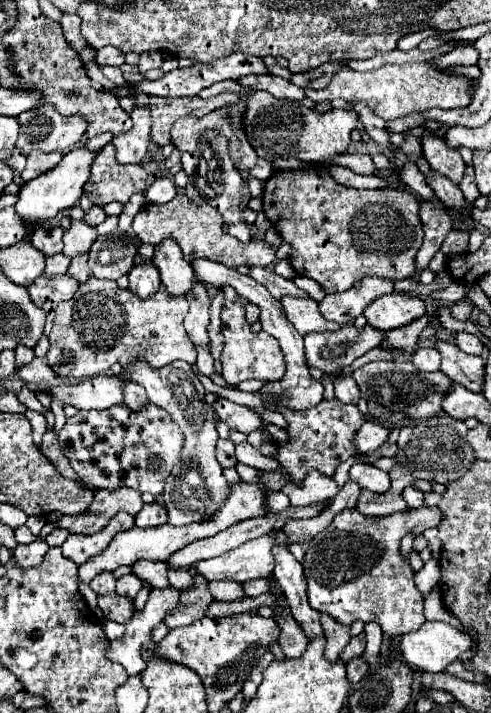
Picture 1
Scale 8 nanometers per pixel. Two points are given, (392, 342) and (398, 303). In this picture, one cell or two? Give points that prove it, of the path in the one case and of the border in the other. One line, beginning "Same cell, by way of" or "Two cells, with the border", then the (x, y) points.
Two cells, with the border (385, 332), (406, 326), (427, 313)

